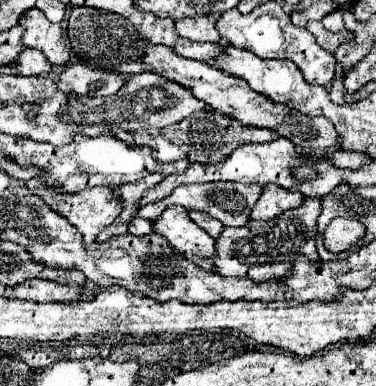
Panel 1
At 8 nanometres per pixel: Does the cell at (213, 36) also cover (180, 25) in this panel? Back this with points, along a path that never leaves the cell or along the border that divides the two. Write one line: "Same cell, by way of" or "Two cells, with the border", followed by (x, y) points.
Same cell, by way of (196, 33)

